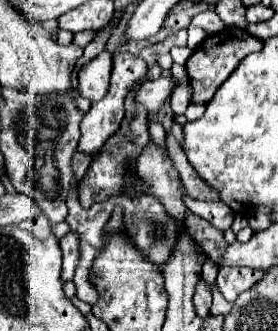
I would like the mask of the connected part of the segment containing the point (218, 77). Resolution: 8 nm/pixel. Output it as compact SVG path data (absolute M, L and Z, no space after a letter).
M226 27L224 31L216 33L216 35L210 35L204 39L204 43L192 53L192 57L188 59L186 63L186 71L188 71L188 77L190 77L190 85L194 87L194 103L208 103L216 89L230 77L230 73L238 67L238 63L254 53L254 51L260 51L262 49L262 41L252 37L248 31L244 29L238 29L238 27Z

